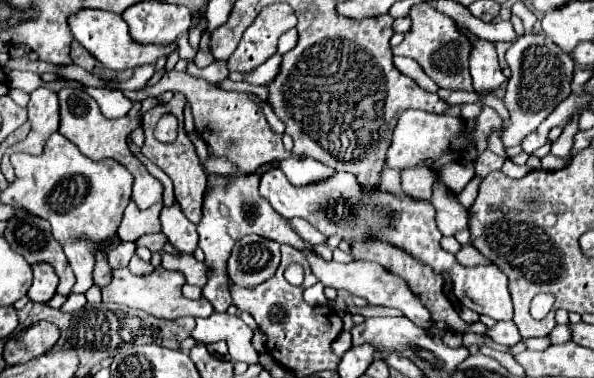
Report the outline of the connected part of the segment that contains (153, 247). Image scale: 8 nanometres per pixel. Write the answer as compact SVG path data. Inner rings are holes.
M157 232L157 234L145 234L145 236L141 236L141 240L137 240L135 246L137 246L137 248L147 246L151 252L159 252L165 242L167 242L167 240L165 240L165 234L163 234L163 232Z

